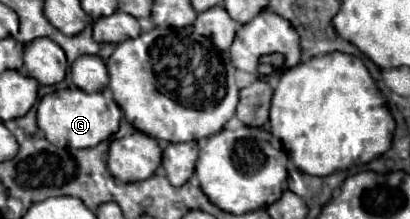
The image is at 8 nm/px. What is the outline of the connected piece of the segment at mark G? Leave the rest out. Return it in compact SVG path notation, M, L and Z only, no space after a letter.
M64 89L60 93L52 93L40 99L38 103L38 127L42 129L48 141L54 141L58 147L84 149L96 147L100 141L108 139L118 131L122 111L116 105L112 111L112 103L102 93L84 93L82 89Z

